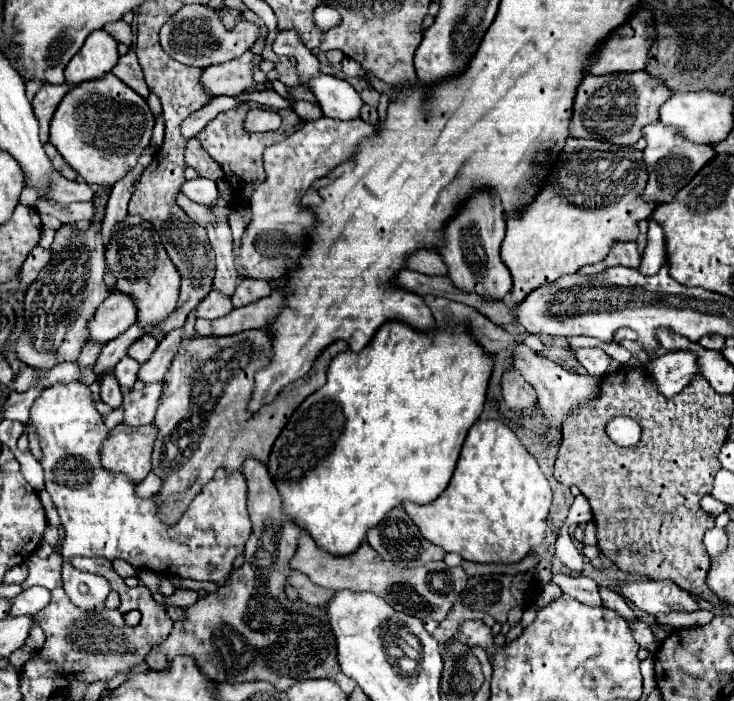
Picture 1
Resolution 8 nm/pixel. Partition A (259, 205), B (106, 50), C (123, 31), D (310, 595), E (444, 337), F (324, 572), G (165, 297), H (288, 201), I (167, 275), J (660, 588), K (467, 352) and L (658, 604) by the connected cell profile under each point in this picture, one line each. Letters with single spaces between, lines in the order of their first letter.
A H
B
C
D
E K
F
G I
J L

